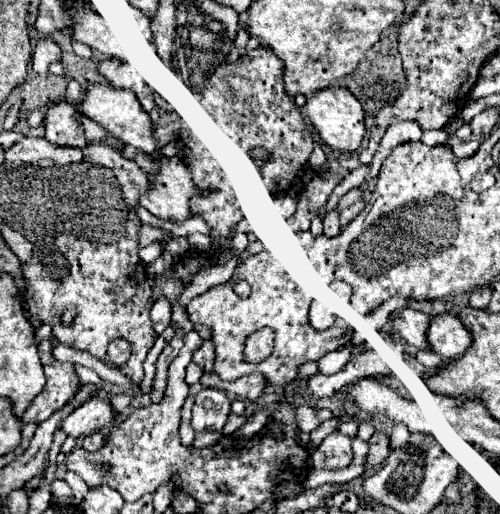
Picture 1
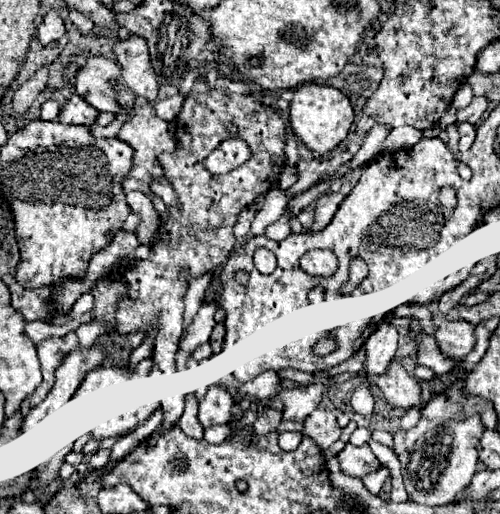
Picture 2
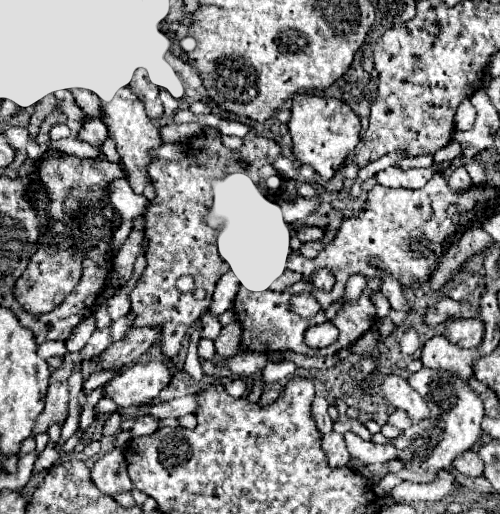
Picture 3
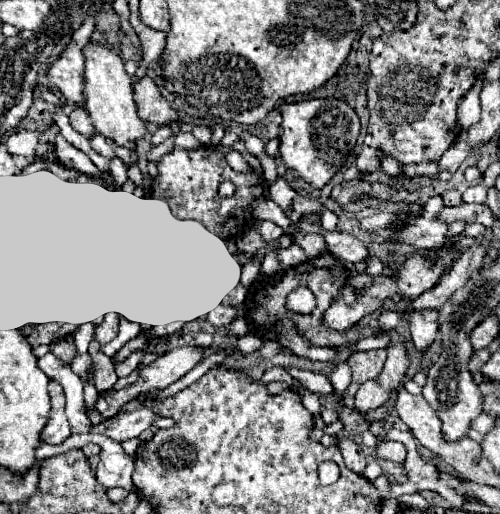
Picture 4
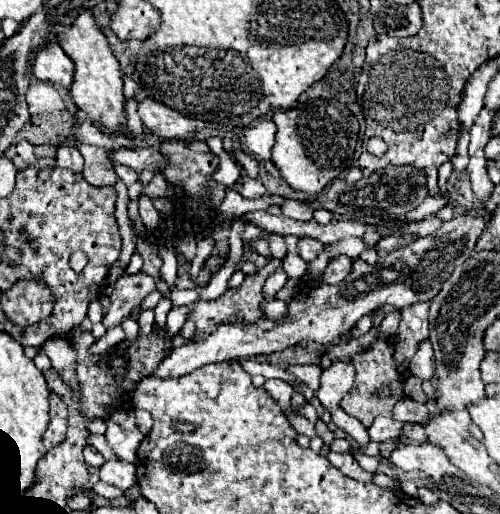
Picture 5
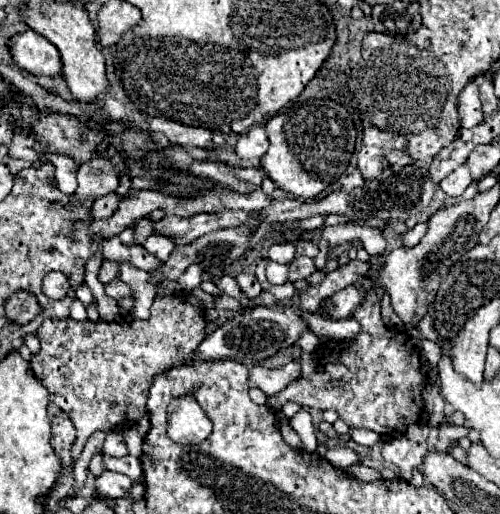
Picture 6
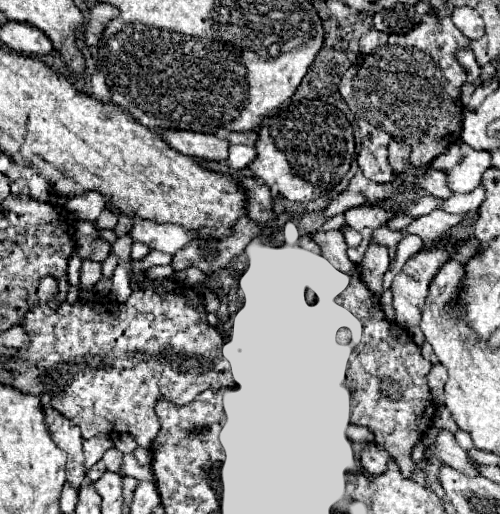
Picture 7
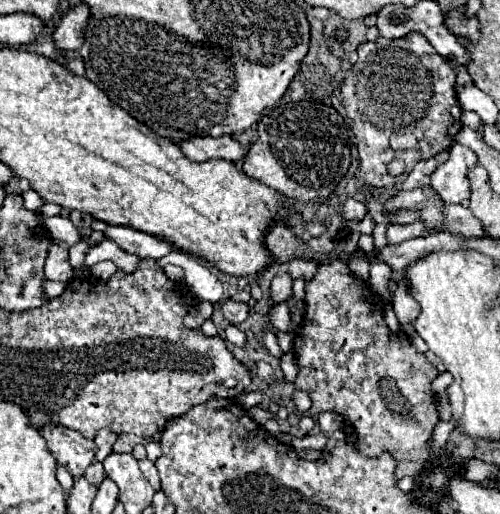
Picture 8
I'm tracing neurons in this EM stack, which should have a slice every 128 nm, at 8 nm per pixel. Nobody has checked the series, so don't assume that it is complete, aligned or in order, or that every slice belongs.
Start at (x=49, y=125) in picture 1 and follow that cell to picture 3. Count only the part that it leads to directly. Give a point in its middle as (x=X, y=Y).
(x=93, y=131)

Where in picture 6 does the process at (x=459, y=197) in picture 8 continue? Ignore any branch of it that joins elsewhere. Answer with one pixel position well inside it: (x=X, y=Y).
(x=484, y=158)

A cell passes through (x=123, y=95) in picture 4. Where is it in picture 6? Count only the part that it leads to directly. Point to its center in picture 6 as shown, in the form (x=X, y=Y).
(x=69, y=28)

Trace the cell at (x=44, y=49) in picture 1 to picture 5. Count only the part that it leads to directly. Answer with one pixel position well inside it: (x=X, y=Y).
(x=7, y=4)

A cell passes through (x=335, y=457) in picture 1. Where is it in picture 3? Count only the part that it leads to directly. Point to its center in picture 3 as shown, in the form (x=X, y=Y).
(x=366, y=452)

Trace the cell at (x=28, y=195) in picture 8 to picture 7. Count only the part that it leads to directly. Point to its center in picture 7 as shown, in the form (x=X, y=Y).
(x=38, y=185)

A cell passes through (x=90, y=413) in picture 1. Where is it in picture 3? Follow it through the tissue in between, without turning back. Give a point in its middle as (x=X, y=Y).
(x=138, y=384)

